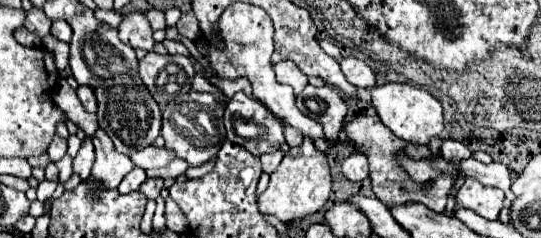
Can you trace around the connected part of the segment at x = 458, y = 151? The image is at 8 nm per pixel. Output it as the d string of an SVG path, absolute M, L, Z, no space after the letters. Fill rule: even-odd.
M445 139L445 141L443 141L443 147L441 147L441 155L443 155L445 159L451 159L453 163L459 163L461 159L471 157L471 151L469 151L463 143L459 143L459 141L455 141L455 139Z

